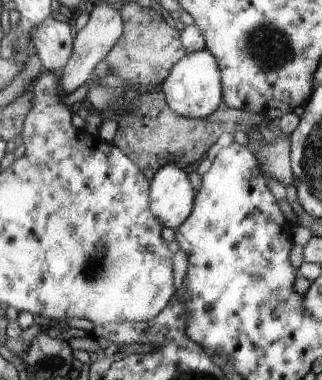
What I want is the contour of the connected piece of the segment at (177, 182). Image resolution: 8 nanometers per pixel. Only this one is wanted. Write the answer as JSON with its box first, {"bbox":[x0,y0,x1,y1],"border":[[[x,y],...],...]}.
{"bbox":[151,164,195,230],"border":[[[175,164],[164,165],[151,180],[151,211],[165,227],[176,230],[194,210],[195,191],[185,169]]]}

